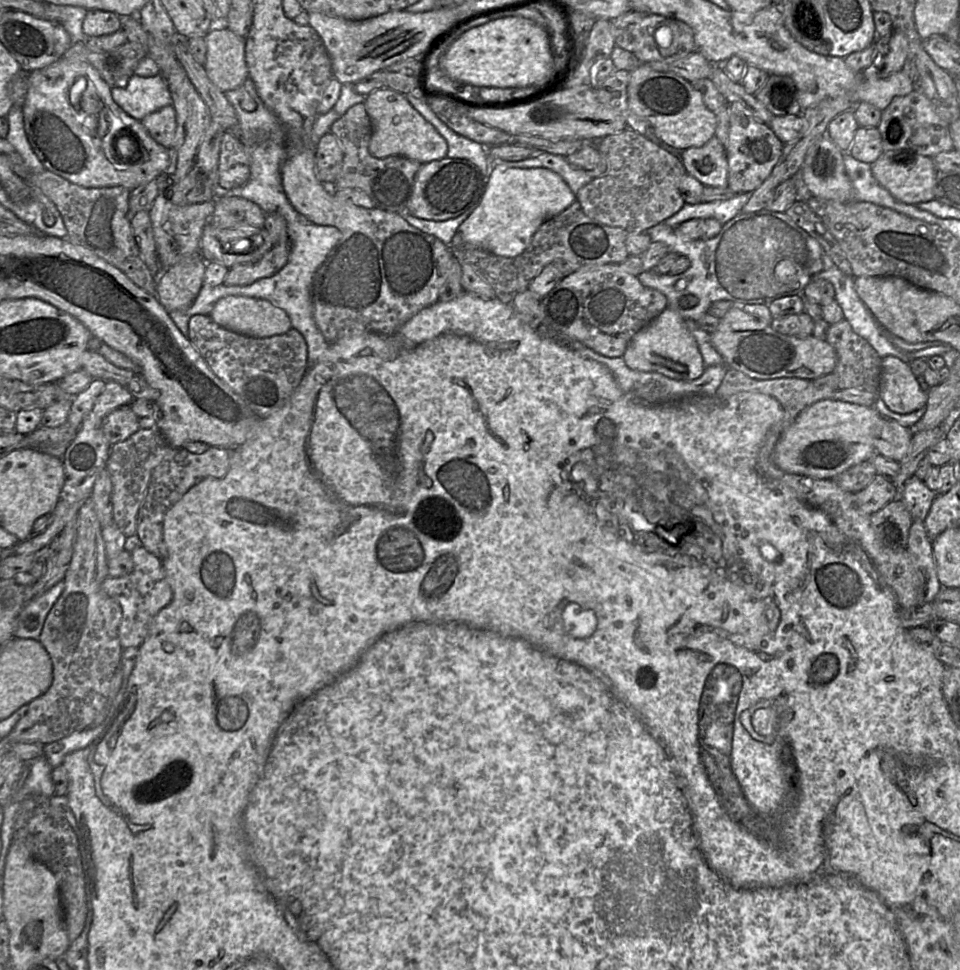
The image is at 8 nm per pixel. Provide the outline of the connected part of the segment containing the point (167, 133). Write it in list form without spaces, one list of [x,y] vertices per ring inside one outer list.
[[[172,104],[146,115],[141,123],[158,144],[172,147],[176,132],[176,112]]]

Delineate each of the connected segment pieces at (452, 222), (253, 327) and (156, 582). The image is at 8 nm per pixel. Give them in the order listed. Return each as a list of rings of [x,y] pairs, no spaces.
[[[474,205],[456,218],[445,221],[433,221],[418,218],[407,213],[407,211],[397,213],[399,213],[411,226],[438,238],[444,244],[450,246],[454,235],[458,231],[458,227],[469,217],[476,206],[477,205]]]
[[[248,296],[219,299],[209,316],[223,328],[249,337],[271,337],[292,328],[284,310],[267,300]]]
[[[139,546],[130,552],[134,568],[122,577],[107,577],[102,583],[103,591],[120,605],[122,618],[118,636],[122,649],[139,647],[145,640],[150,624],[158,612],[172,600],[172,590],[167,581],[162,561]]]

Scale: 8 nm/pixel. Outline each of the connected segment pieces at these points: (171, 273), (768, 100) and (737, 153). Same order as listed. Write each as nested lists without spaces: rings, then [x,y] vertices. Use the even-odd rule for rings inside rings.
[[[198,253],[162,271],[155,296],[168,313],[187,309],[194,302],[204,284],[206,264]]]
[[[769,74],[764,85],[754,96],[774,116],[800,113],[797,86],[789,76]]]
[[[741,103],[728,104],[729,136],[726,148],[728,188],[734,194],[743,194],[754,191],[769,177],[782,155],[784,143],[768,125],[756,119]]]

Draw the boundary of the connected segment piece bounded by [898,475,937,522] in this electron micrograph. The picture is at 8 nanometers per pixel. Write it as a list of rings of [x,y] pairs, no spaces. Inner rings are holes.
[[[913,475],[900,490],[898,497],[903,501],[913,520],[924,522],[936,495],[936,492]]]

